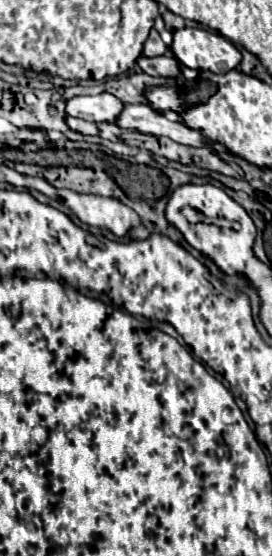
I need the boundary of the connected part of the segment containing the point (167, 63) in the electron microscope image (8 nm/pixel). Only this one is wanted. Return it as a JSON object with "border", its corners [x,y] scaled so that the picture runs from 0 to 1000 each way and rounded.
{"border":[[[515,99],[500,106],[500,117],[559,138],[647,138],[654,128],[662,128],[662,121],[654,121],[654,113],[632,99],[588,99],[588,103]]]}

